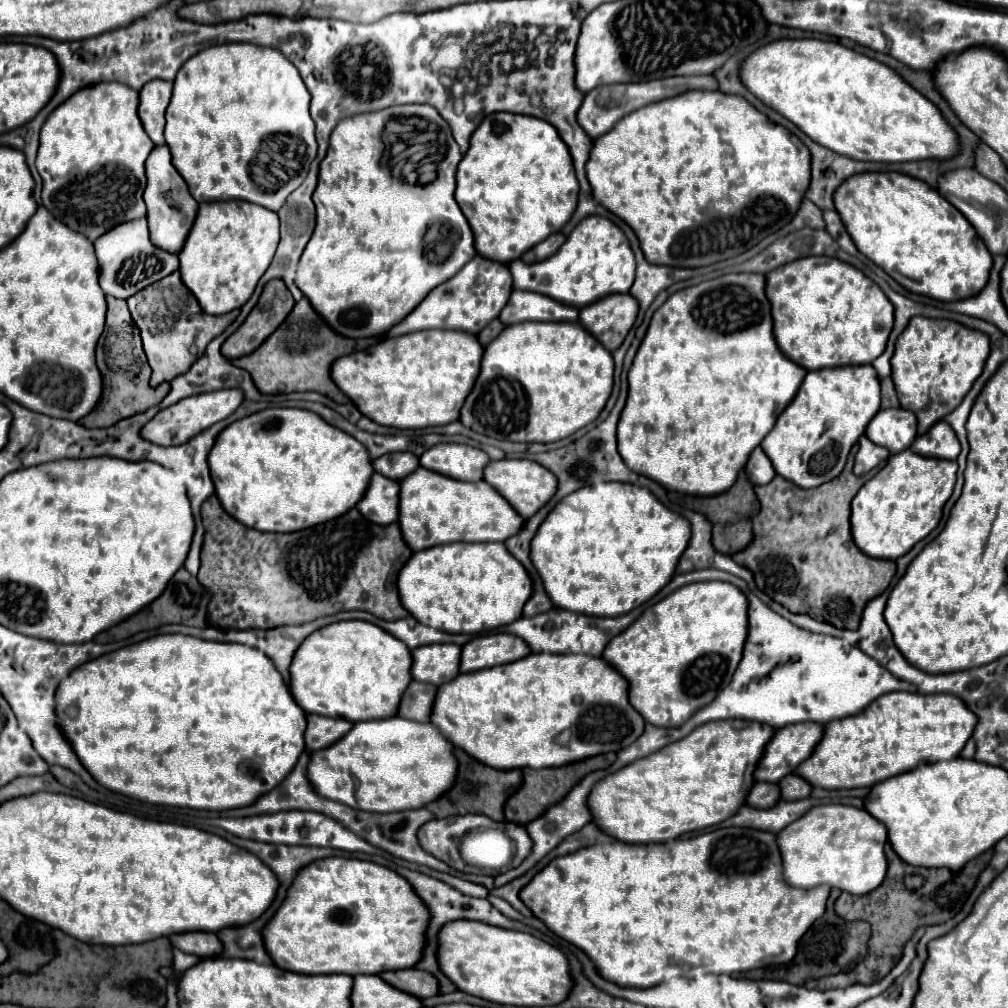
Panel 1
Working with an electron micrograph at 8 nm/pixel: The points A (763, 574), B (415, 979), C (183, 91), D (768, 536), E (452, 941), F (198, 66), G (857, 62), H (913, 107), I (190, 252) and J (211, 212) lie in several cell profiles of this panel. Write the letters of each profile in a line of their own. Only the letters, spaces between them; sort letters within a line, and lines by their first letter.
A D
B
C F
E
G H
I J

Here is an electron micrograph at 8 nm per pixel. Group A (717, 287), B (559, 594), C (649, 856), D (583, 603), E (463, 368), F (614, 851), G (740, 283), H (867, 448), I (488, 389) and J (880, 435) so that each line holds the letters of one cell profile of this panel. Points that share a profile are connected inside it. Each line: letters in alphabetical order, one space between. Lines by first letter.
A G
B D
C F
E
H
I
J

